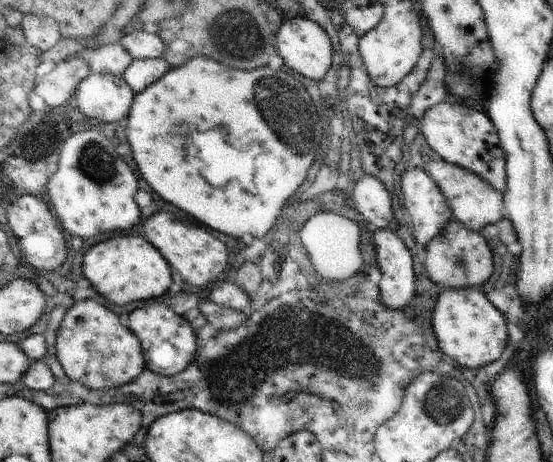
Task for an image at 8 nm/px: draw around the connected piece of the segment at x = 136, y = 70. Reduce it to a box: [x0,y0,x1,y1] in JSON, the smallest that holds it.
[122,58,172,94]

